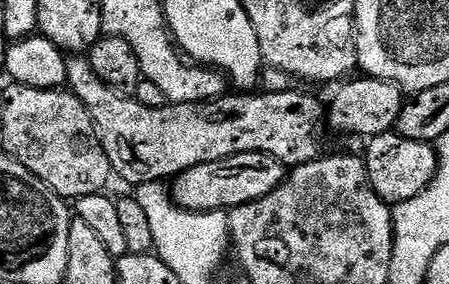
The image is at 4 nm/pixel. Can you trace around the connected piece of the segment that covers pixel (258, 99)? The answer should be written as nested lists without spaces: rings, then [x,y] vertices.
[[[73,54],[70,55],[67,59],[67,78],[65,79],[68,91],[72,92],[75,98],[79,98],[79,102],[83,102],[83,106],[87,106],[87,114],[91,114],[91,118],[93,119],[93,124],[97,128],[97,136],[101,140],[101,145],[103,146],[103,150],[107,154],[107,158],[109,159],[109,167],[112,169],[114,173],[117,172],[119,175],[122,176],[123,179],[126,180],[127,183],[133,184],[132,186],[140,186],[143,184],[156,184],[158,182],[169,182],[172,181],[173,177],[177,176],[183,170],[191,170],[191,166],[203,166],[203,162],[219,162],[223,158],[231,158],[235,154],[247,154],[248,152],[258,152],[259,154],[271,154],[271,158],[275,158],[280,164],[288,166],[290,169],[298,168],[301,164],[306,164],[307,162],[311,162],[312,160],[317,159],[318,156],[322,155],[323,148],[321,148],[321,140],[317,135],[321,132],[321,124],[323,128],[323,121],[326,119],[327,112],[326,109],[323,107],[323,104],[320,104],[319,101],[316,100],[315,97],[312,96],[309,92],[297,92],[298,90],[290,90],[287,92],[270,92],[268,90],[257,90],[254,91],[252,94],[233,94],[237,96],[232,96],[232,94],[226,94],[216,100],[210,100],[204,104],[170,104],[166,103],[162,108],[152,108],[151,106],[143,106],[140,102],[137,101],[135,98],[130,98],[127,96],[120,96],[115,90],[111,90],[110,88],[105,85],[95,74],[95,70],[91,70],[91,66],[89,65],[88,59],[84,55],[81,54]]]

